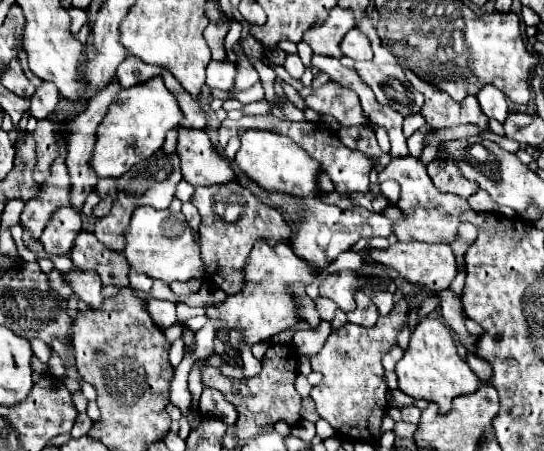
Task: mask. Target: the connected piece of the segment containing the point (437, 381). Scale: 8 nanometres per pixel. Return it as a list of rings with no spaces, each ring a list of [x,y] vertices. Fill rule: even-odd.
[[[424,318],[418,322],[414,334],[410,336],[410,344],[404,350],[404,358],[396,364],[396,374],[400,392],[416,400],[420,398],[438,404],[438,414],[446,414],[456,396],[470,394],[482,384],[466,360],[458,356],[450,328],[446,328],[438,318]]]

